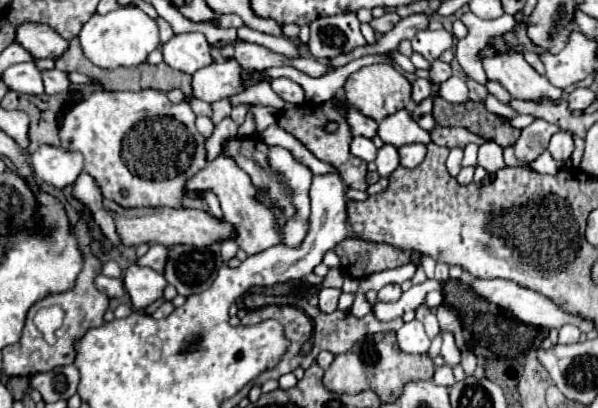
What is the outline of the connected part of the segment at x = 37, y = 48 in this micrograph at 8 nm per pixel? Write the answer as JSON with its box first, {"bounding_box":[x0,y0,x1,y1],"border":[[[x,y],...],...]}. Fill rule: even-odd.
{"bounding_box":[17,24,69,60],"border":[[[21,24],[17,28],[17,42],[33,56],[33,60],[57,60],[69,50],[69,42],[43,24]]]}

